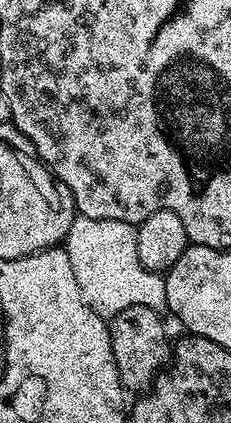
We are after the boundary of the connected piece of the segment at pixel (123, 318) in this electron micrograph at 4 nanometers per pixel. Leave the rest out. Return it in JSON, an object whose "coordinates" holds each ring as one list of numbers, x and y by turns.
{"coordinates":[[125,307,125,311,110,318,113,359,117,363,117,375,128,394,139,395,150,389,173,356,173,345,170,340,167,342,167,329,163,326,163,319,160,313,149,307]]}

